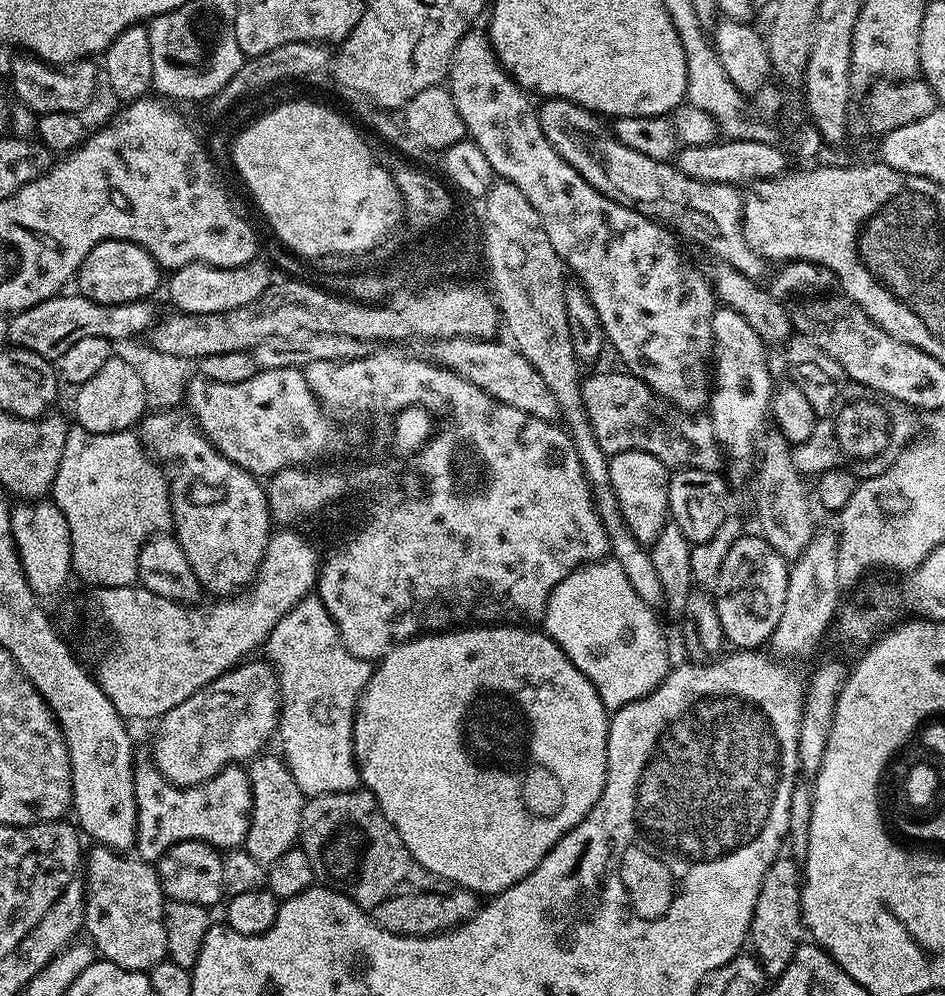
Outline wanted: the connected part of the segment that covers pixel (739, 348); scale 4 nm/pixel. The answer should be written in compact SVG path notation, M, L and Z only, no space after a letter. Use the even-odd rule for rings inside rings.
M717 307L712 319L714 387L710 392L710 419L720 451L729 461L753 459L760 427L769 419L774 381L768 369L768 348L754 334L750 322L733 308Z

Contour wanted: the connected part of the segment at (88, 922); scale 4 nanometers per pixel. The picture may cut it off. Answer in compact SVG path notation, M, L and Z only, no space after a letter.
M103 846L93 847L93 852L86 856L86 868L88 864L88 884L84 888L84 928L86 929L87 939L94 945L97 953L103 959L114 962L114 966L122 966L126 970L134 970L135 972L147 972L153 968L158 962L166 959L168 947L166 946L166 926L164 925L164 905L166 897L160 889L160 879L156 877L156 869L151 863L145 862L132 854L121 854L115 852L113 848Z

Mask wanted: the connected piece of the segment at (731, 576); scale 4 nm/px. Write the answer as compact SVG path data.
M745 534L738 538L738 542L734 542L734 546L730 546L730 554L726 554L726 562L722 562L722 574L718 574L718 582L714 589L714 599L716 602L716 609L718 610L718 622L722 622L722 630L724 631L724 639L733 649L736 650L756 650L761 647L760 643L765 643L766 640L766 628L764 632L764 604L772 604L772 606L778 606L782 602L786 602L786 590L788 589L788 569L790 567L789 561L786 561L775 552L764 537L759 534Z

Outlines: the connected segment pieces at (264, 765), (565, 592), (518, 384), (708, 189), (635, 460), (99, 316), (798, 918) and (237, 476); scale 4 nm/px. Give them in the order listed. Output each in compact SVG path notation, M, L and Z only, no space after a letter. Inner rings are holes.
M262 754L251 761L252 816L244 849L255 861L265 866L277 861L286 850L295 847L300 835L301 812L306 803L303 793L281 757Z
M605 558L594 564L580 565L569 576L562 578L558 586L554 586L542 628L566 654L566 658L570 658L570 662L574 662L574 666L586 674L605 708L615 710L638 698L649 696L669 674L668 644L664 641L664 632L656 621L656 615L646 602L642 602L642 598L638 598L622 566L618 566L614 559Z
M461 336L430 340L423 345L423 355L432 363L449 368L454 374L466 378L466 382L474 382L474 386L490 394L490 398L506 406L526 410L526 414L534 414L534 418L555 421L560 416L560 408L550 386L546 386L542 380L542 374L538 374L538 370L534 370L534 366L530 366L530 362L526 362L524 355L511 343L499 344L498 341L496 338L471 340Z
M548 98L539 105L538 115L542 134L554 146L556 153L563 158L594 190L598 190L606 198L618 202L627 208L634 208L644 216L667 226L669 229L681 232L692 244L705 248L719 263L728 264L738 274L746 274L746 278L763 281L766 262L757 252L750 250L746 242L742 218L744 217L744 199L739 187L735 184L707 184L701 180L690 178L675 163L667 160L646 158L646 154L638 154L638 150L630 150L610 131L603 119L588 108L578 106L569 100Z
M623 451L609 459L611 488L627 528L640 544L650 546L669 521L669 469L645 451Z
M79 294L64 295L51 296L48 300L15 313L8 320L7 343L56 362L62 354L66 354L66 350L70 350L70 346L74 346L74 342L82 338L106 338L113 342L140 338L158 319L156 308L151 304L153 301L148 298L129 304L99 304Z
M778 858L766 870L762 886L758 890L758 902L754 902L754 914L748 927L750 948L764 966L768 978L781 976L806 936L804 915L800 912L802 868L791 858ZM785 859L785 860L784 860Z
M177 406L152 410L138 425L140 443L149 453L161 452L168 460L177 460L176 473L170 476L174 535L182 546L182 554L190 561L201 589L212 598L231 598L247 589L260 572L260 563L274 535L272 511L265 485L254 474L242 470L226 458L200 431L191 412Z

